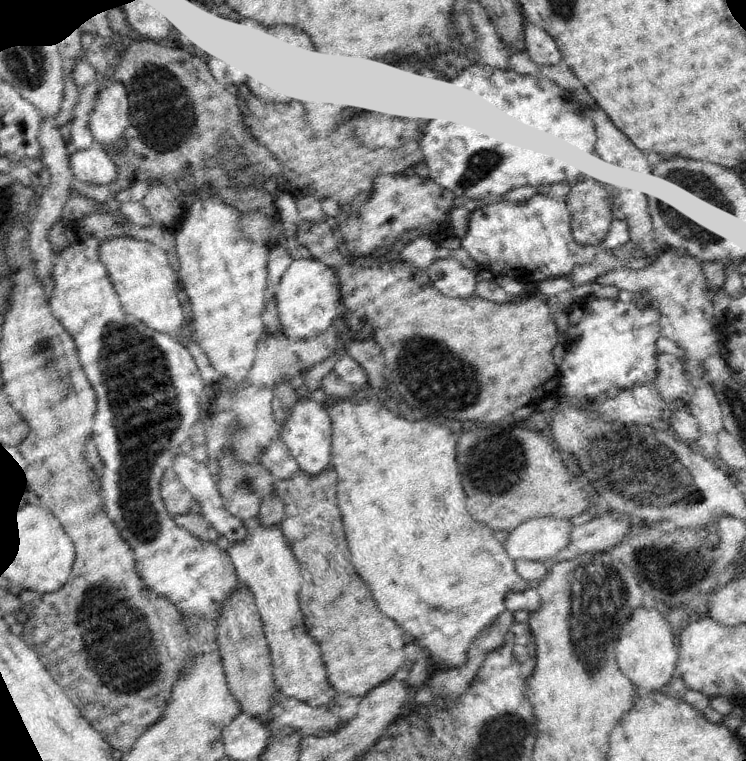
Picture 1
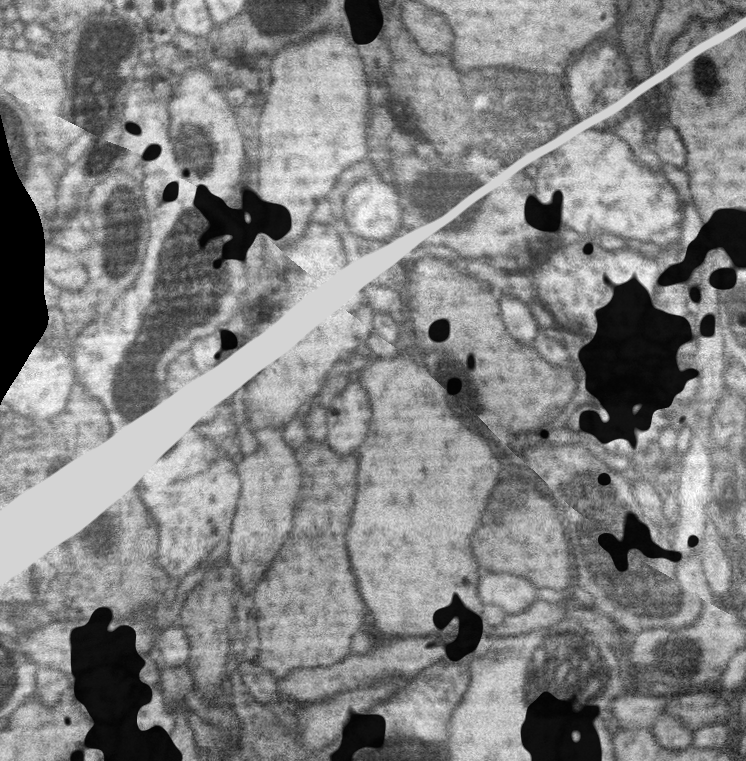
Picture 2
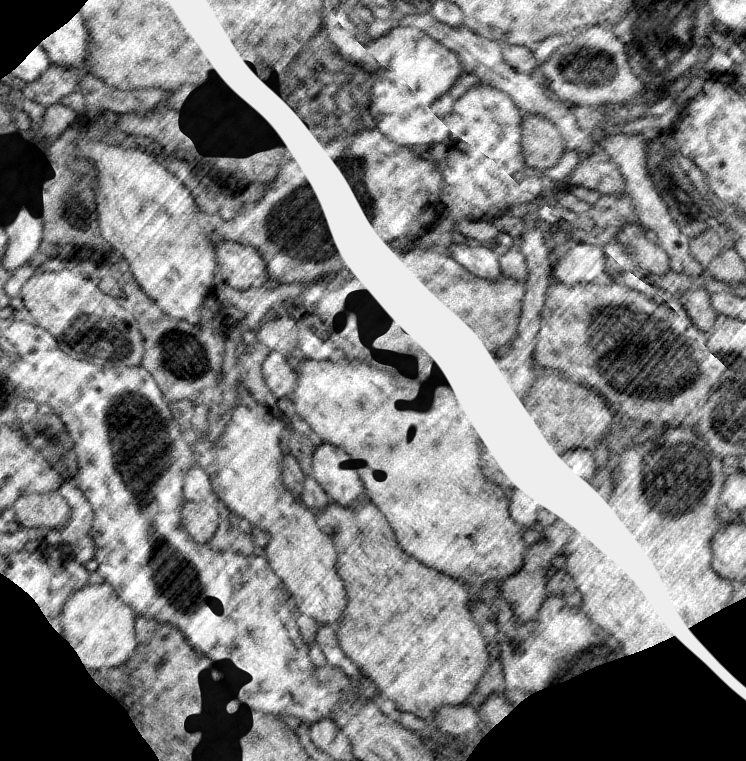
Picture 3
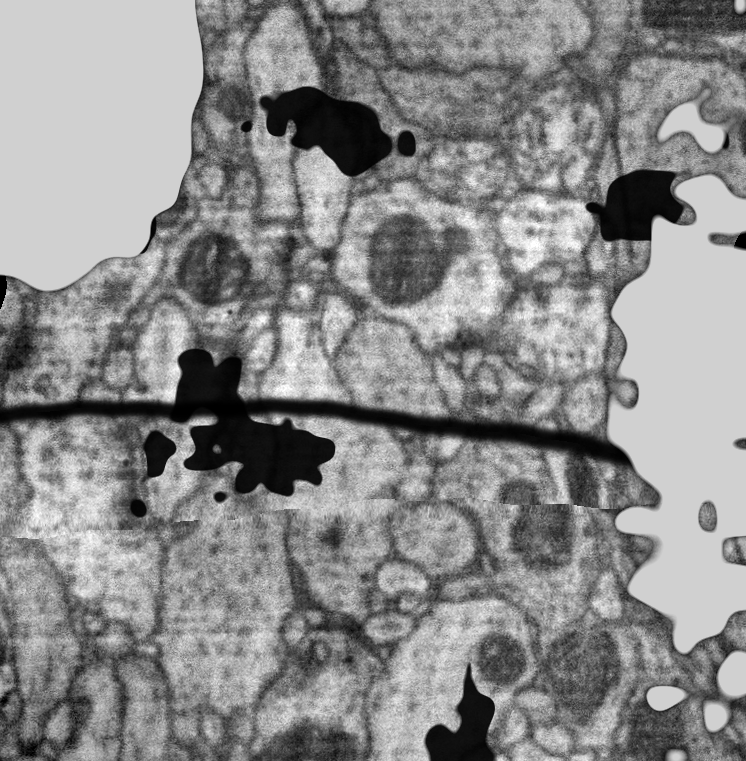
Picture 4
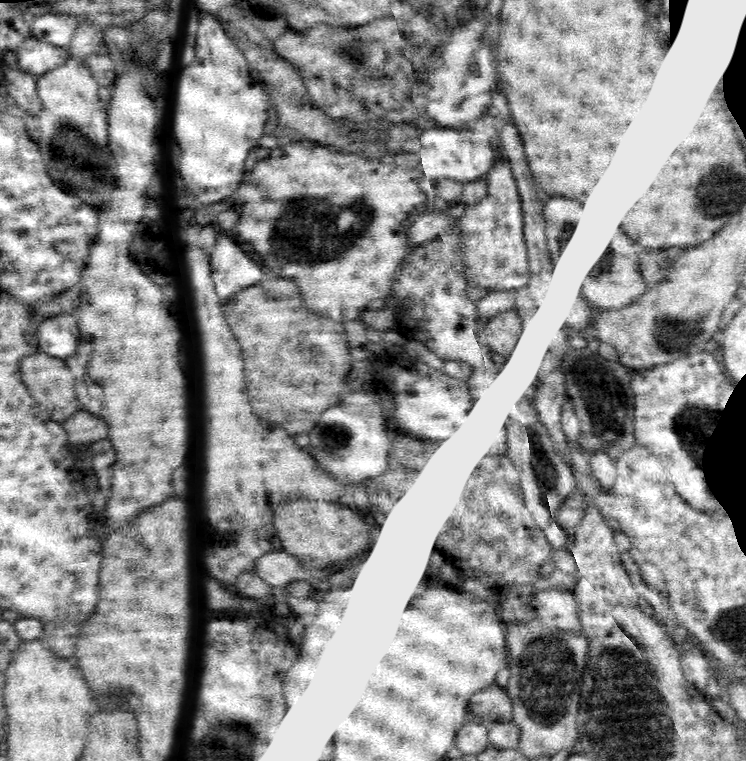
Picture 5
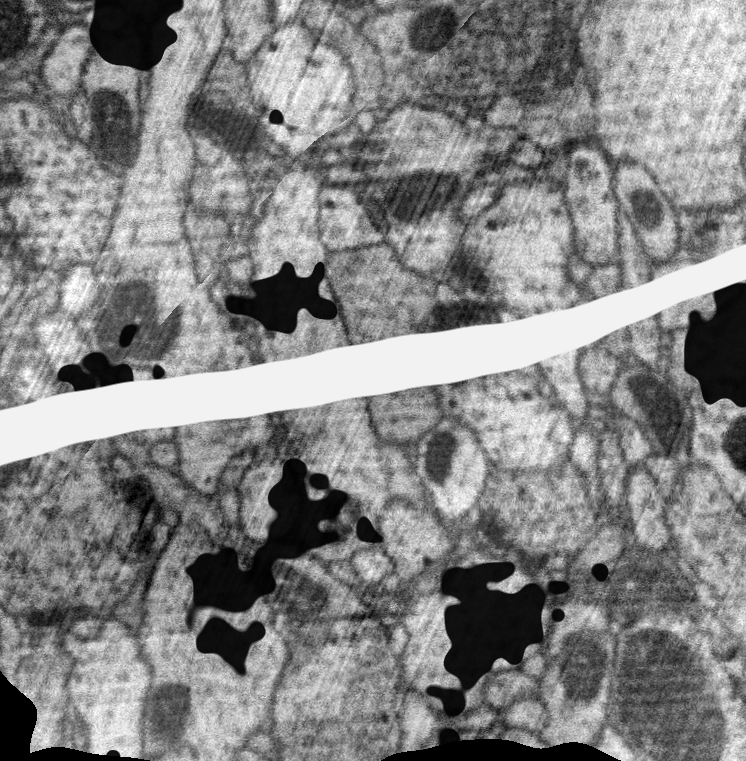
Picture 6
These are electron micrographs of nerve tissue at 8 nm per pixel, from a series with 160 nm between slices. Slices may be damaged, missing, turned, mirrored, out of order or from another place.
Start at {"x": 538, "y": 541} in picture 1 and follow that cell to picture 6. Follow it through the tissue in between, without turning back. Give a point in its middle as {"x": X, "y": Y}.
{"x": 373, "y": 567}

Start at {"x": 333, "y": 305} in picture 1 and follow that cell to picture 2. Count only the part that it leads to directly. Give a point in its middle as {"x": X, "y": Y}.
{"x": 373, "y": 211}

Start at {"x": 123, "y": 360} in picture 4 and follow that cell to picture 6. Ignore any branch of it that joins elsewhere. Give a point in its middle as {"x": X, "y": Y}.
{"x": 79, "y": 289}

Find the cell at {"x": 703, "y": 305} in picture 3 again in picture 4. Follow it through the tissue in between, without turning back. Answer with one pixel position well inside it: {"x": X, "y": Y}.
{"x": 606, "y": 599}

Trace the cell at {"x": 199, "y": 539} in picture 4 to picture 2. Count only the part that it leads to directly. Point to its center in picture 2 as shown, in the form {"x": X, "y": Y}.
{"x": 307, "y": 610}

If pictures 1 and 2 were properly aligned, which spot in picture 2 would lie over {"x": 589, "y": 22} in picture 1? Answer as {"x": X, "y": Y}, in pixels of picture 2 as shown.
{"x": 725, "y": 121}

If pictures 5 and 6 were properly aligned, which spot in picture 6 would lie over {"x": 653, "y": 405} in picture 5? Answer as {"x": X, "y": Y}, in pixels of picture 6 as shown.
{"x": 714, "y": 417}

